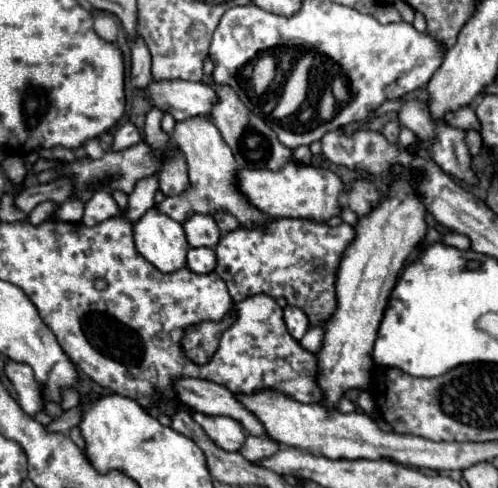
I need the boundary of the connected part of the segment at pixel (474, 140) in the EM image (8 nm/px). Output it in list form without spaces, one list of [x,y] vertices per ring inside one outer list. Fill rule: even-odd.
[[[468,129],[464,141],[466,141],[468,149],[470,149],[470,155],[478,155],[482,151],[482,138],[479,132]]]

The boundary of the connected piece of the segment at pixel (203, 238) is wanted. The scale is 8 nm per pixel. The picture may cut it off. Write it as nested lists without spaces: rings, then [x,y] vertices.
[[[200,213],[190,215],[184,223],[184,231],[186,231],[190,247],[214,249],[220,241],[220,229],[218,229],[214,217],[210,217],[210,215],[200,215]]]

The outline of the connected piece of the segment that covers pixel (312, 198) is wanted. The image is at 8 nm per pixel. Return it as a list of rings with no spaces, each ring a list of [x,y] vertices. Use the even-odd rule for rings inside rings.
[[[288,161],[280,171],[240,169],[238,183],[242,193],[250,199],[250,203],[274,219],[294,217],[294,219],[312,219],[324,223],[330,217],[338,217],[342,213],[340,195],[344,193],[344,183],[330,169]]]

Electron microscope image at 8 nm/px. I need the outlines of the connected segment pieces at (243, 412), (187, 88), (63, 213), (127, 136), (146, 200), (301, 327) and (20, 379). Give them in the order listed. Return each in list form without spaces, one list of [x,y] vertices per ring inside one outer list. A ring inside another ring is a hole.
[[[180,377],[174,381],[172,389],[176,397],[184,405],[192,407],[192,411],[196,413],[226,415],[242,423],[242,427],[250,435],[258,435],[258,437],[266,435],[260,421],[256,421],[256,417],[252,417],[252,413],[248,413],[248,409],[244,409],[244,405],[240,405],[236,397],[218,383],[206,379],[194,379],[194,377]]]
[[[152,81],[148,95],[152,105],[170,113],[176,121],[210,117],[212,105],[216,105],[216,91],[202,81]]]
[[[70,199],[70,201],[66,201],[66,203],[62,203],[60,207],[58,207],[58,211],[54,213],[54,217],[52,219],[60,219],[60,221],[68,221],[68,223],[76,223],[76,221],[80,221],[82,219],[82,211],[84,211],[84,205],[78,201],[78,199]]]
[[[126,123],[116,131],[112,151],[122,151],[122,149],[128,149],[128,147],[132,147],[136,143],[140,143],[140,133],[132,123]]]
[[[148,177],[136,183],[136,189],[128,195],[128,207],[124,211],[124,217],[130,223],[136,223],[148,209],[154,207],[154,193],[158,191],[158,179]]]
[[[290,305],[284,309],[284,321],[286,321],[288,333],[290,333],[296,341],[300,341],[302,335],[304,335],[304,333],[308,331],[308,327],[310,327],[308,317],[304,315],[304,311],[298,309],[298,307],[290,307]]]
[[[6,363],[4,373],[12,381],[18,393],[18,405],[24,409],[24,413],[36,415],[44,407],[44,401],[32,369],[26,363]]]

